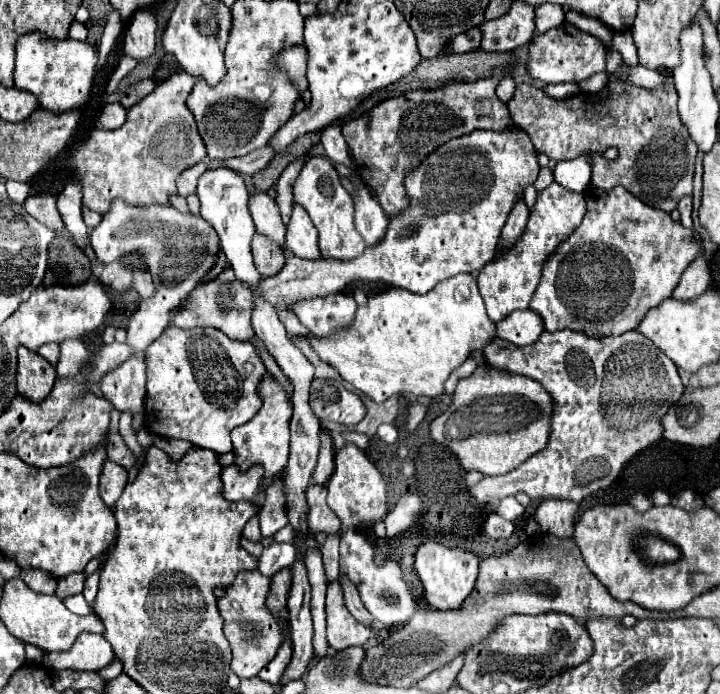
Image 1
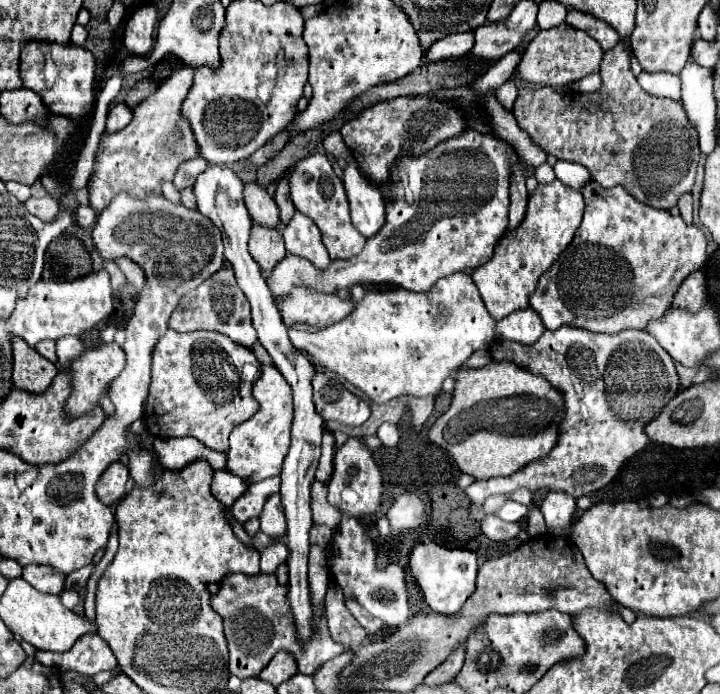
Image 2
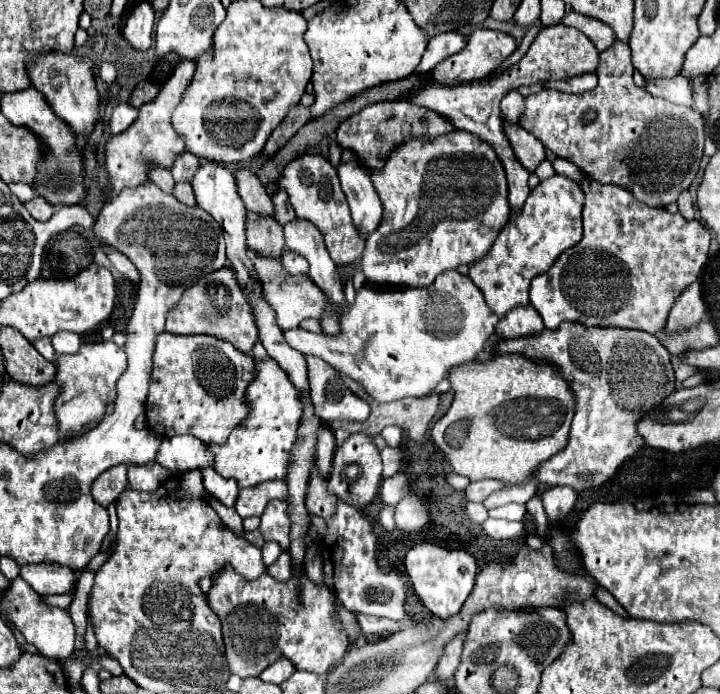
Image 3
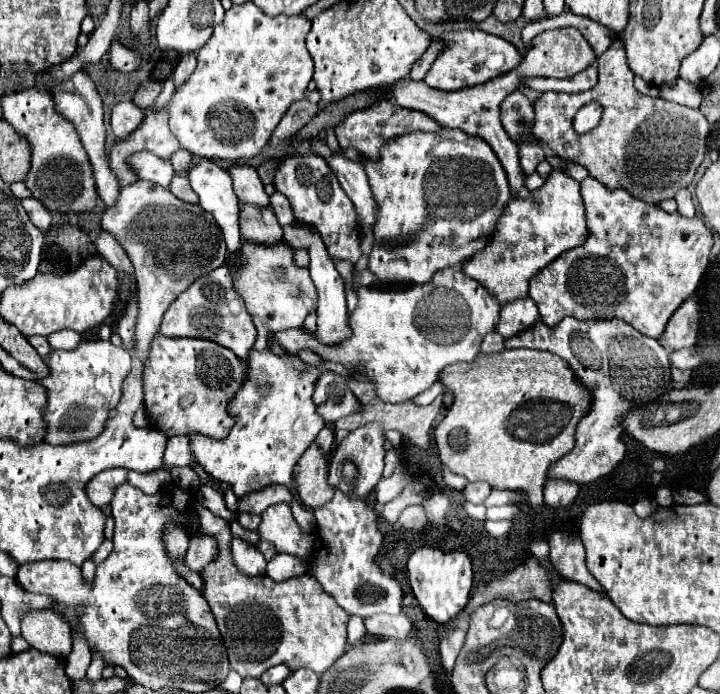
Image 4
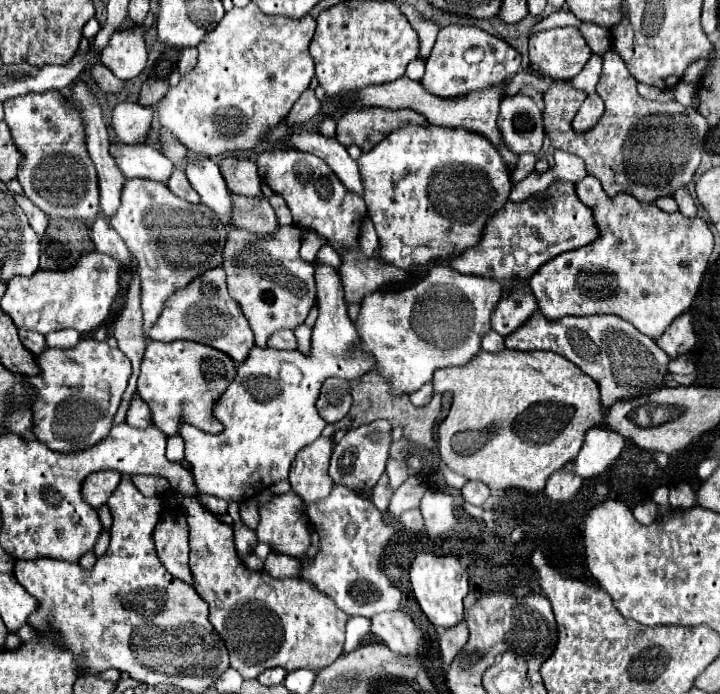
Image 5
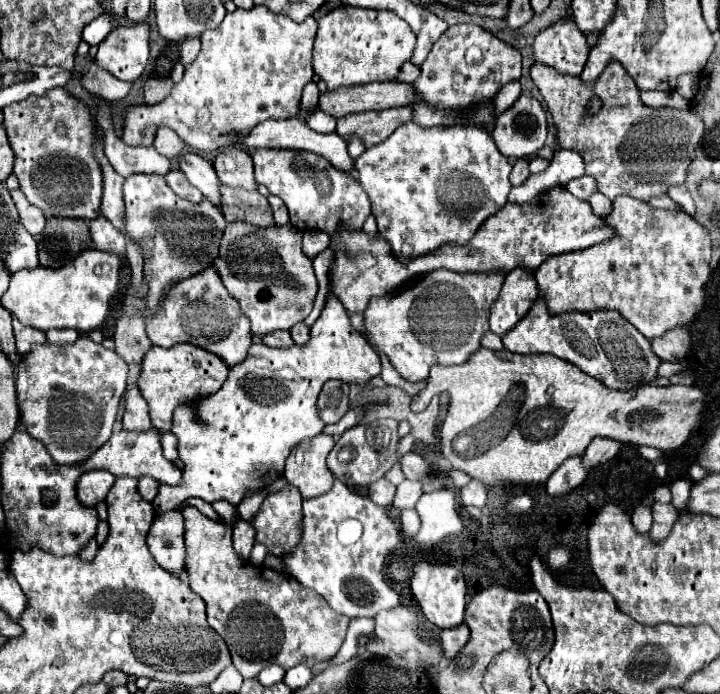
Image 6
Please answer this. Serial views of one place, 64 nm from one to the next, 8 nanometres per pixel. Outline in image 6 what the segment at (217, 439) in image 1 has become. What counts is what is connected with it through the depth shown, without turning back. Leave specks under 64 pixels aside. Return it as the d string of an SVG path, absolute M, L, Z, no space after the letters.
M174 344L172 348L152 346L142 360L142 372L138 378L138 388L150 406L152 426L170 432L174 410L178 406L196 406L200 400L218 392L228 378L228 370L230 366L220 356L194 344Z

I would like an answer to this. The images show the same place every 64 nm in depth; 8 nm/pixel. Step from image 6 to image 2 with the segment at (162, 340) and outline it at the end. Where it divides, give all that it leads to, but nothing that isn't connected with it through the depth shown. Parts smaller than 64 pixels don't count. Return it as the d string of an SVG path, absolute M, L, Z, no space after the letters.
M224 266L220 272L204 280L196 290L188 292L178 308L172 312L172 322L168 326L176 332L194 332L194 330L214 330L230 336L236 344L252 348L256 342L256 330L250 322L250 304L246 302L244 292L238 288L234 280L234 272L230 266Z

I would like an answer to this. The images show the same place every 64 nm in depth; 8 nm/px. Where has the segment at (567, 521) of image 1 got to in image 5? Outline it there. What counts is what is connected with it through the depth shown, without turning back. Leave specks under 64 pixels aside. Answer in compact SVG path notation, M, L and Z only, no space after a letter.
M566 466L548 478L544 492L554 502L570 502L578 494L580 486L582 486L582 480L576 478L576 474L570 472L570 468Z

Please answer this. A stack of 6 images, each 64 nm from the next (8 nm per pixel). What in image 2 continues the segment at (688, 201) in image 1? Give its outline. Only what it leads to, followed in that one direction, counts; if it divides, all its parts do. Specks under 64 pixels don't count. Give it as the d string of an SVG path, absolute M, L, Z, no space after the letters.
M684 194L678 200L678 208L680 208L680 216L684 218L684 222L692 224L692 194Z

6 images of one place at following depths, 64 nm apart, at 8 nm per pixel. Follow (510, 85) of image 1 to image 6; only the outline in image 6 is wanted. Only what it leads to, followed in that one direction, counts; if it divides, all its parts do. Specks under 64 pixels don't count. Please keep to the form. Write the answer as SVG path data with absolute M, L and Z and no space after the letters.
M522 94L496 118L492 138L504 156L530 158L544 146L546 132L548 126L542 104Z

